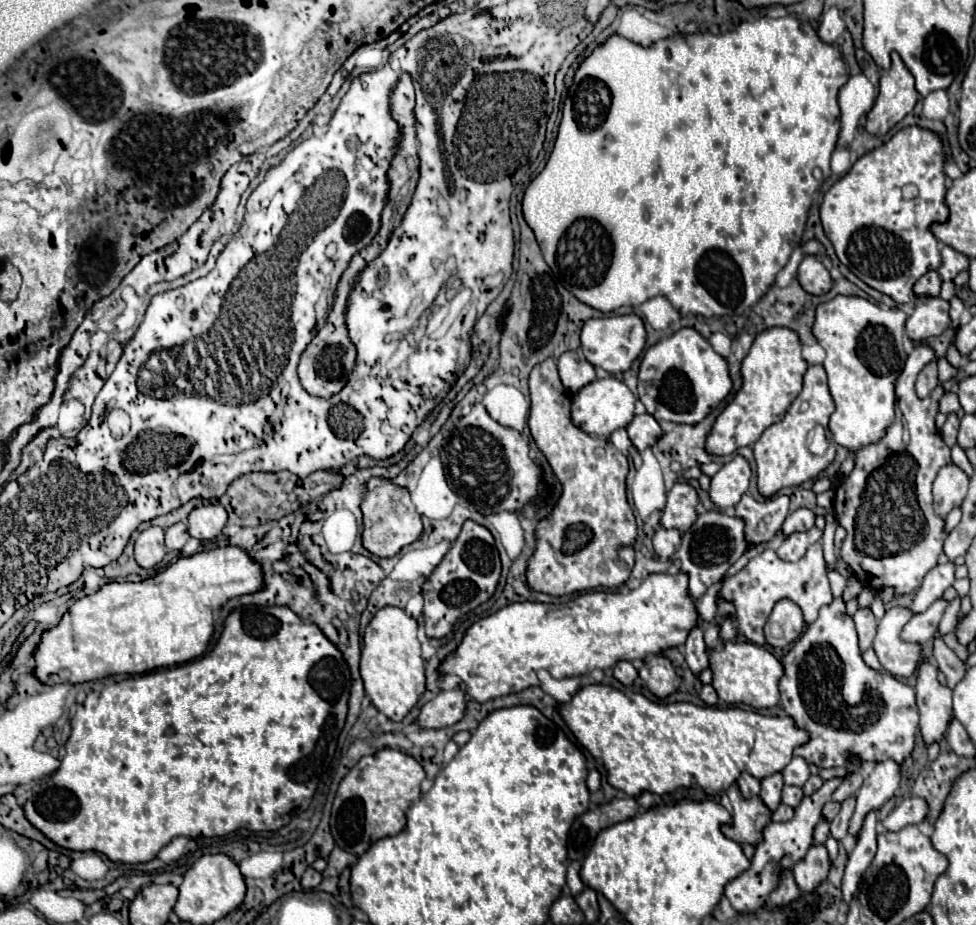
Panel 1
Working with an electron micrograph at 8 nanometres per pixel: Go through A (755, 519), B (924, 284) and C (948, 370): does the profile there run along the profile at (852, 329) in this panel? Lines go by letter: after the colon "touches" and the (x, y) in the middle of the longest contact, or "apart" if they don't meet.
A: apart
B: apart
C: apart

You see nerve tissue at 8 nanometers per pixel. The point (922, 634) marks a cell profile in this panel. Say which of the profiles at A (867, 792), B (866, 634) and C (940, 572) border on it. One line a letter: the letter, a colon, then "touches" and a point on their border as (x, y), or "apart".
A: apart
B: apart
C: touches (928, 606)

